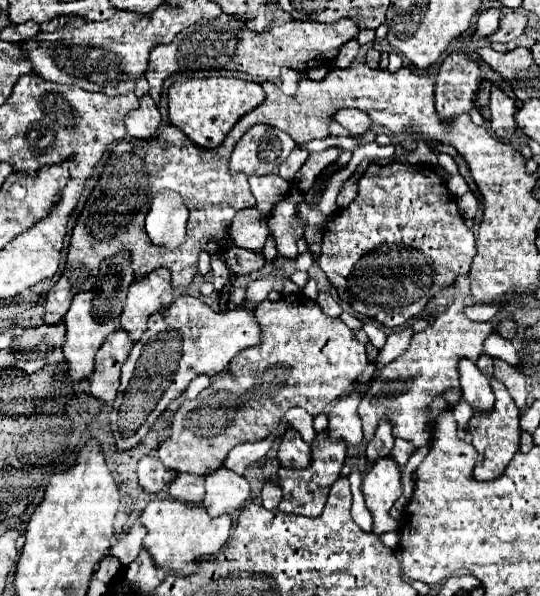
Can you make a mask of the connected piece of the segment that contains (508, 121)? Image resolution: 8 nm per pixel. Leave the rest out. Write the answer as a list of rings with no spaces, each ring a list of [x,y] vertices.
[[[492,86],[490,110],[492,110],[492,118],[490,118],[492,132],[500,140],[510,140],[518,130],[514,120],[514,114],[516,114],[514,100],[510,100],[498,86]]]

